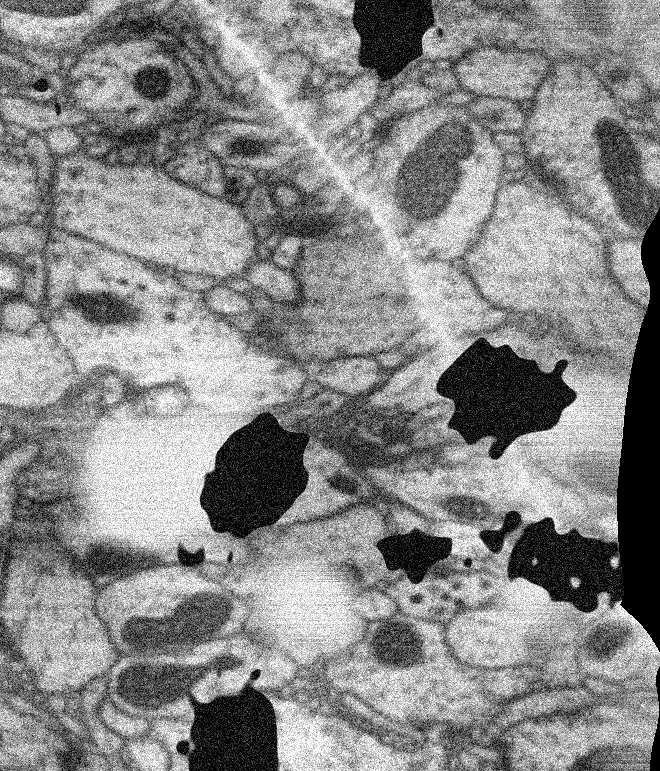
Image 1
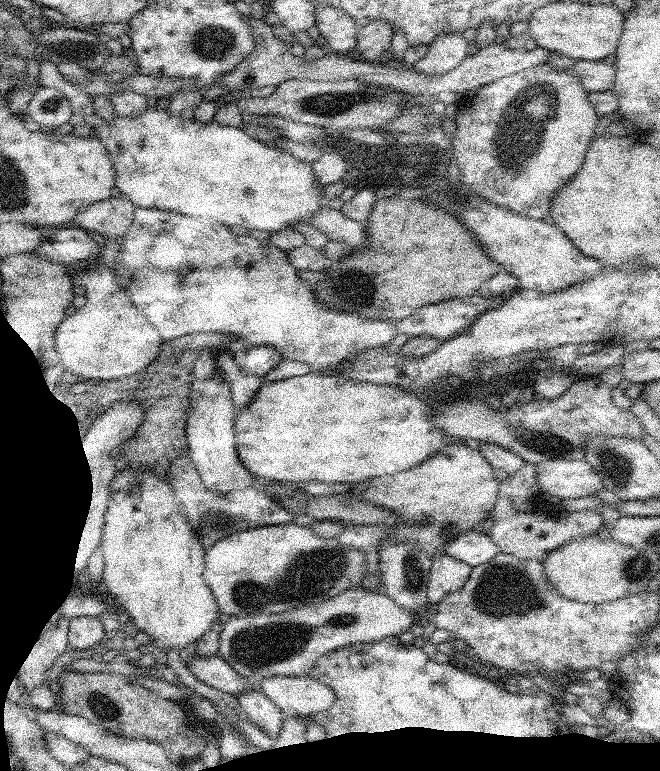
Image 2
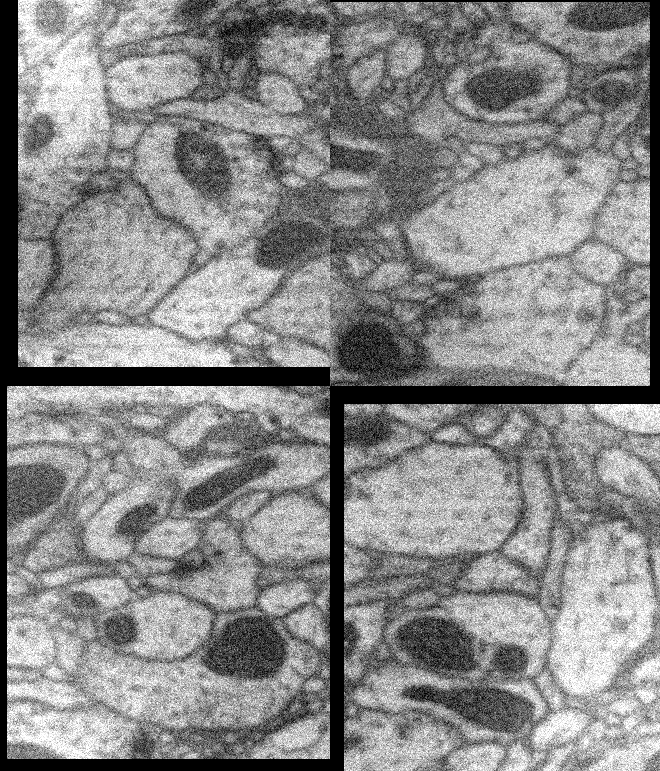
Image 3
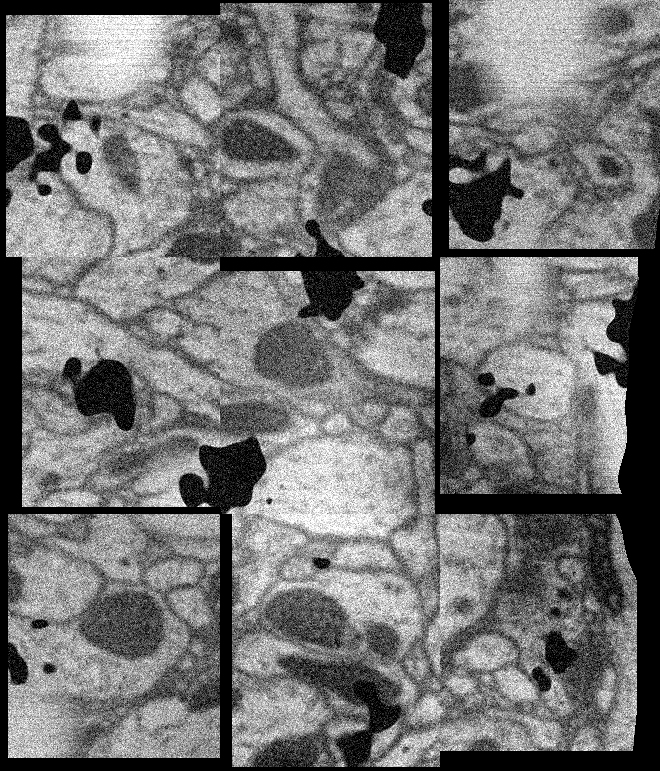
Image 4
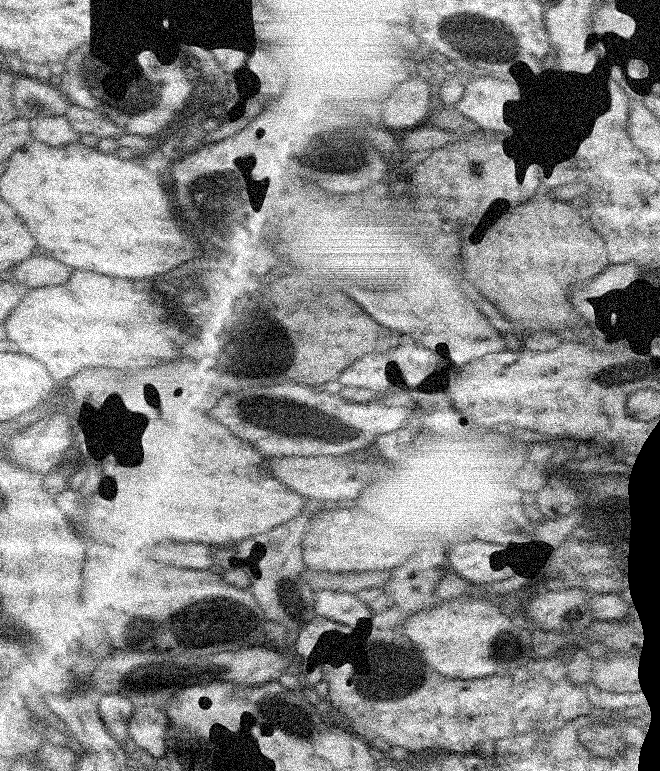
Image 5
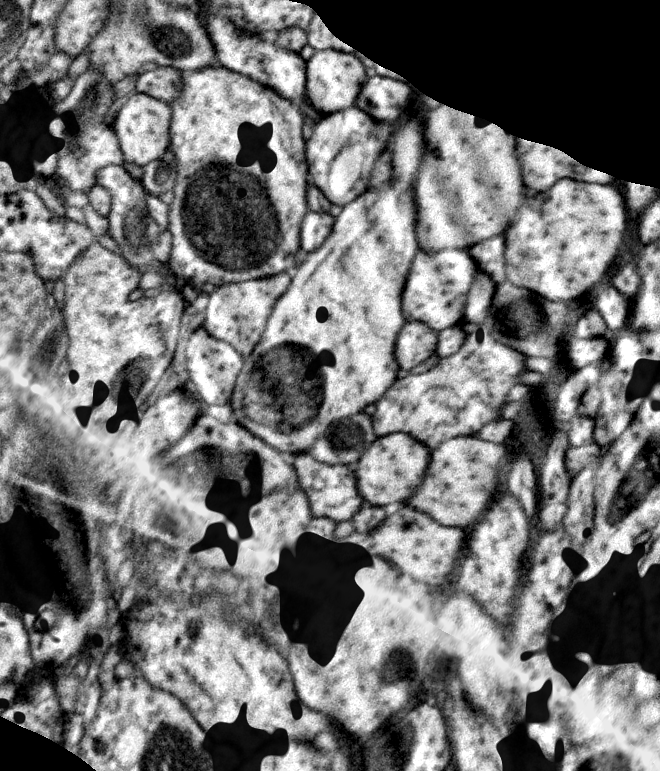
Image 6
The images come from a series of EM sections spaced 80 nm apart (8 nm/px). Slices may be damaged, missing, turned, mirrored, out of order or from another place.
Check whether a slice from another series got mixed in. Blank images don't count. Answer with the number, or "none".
6

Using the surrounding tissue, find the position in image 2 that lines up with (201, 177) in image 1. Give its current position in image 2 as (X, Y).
(274, 137)

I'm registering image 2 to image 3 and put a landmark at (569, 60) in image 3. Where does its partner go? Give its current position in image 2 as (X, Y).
(126, 17)

